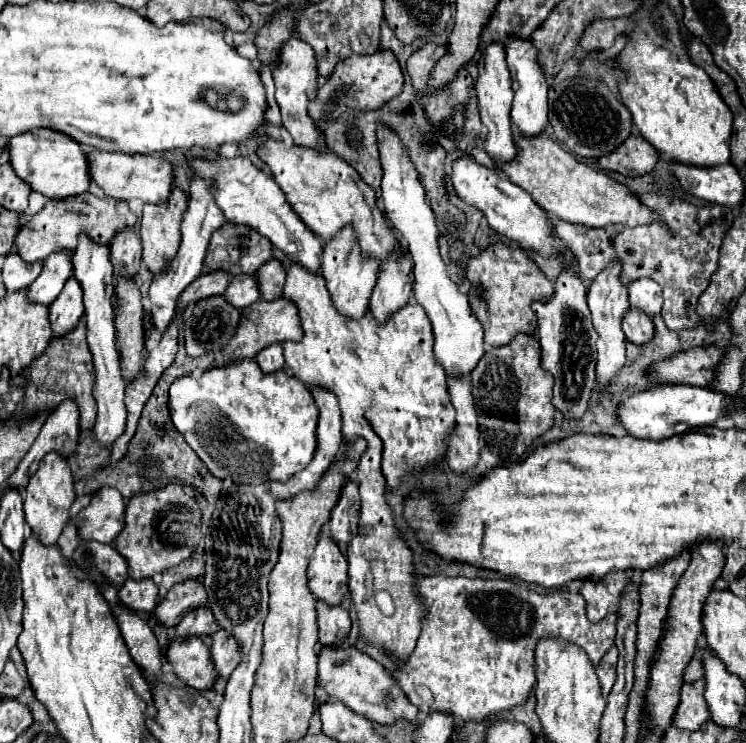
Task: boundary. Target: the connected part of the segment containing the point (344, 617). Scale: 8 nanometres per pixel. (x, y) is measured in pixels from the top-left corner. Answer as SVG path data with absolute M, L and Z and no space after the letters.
M318 601L318 627L320 643L328 647L340 647L352 629L352 619L348 609L342 605L326 605Z

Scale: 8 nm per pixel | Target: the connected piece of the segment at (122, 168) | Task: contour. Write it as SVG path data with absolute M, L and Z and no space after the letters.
M88 149L88 157L92 159L92 179L96 185L104 189L104 193L118 201L142 199L144 203L166 203L170 199L176 175L172 163L162 155L142 155L142 153L114 153L114 151L98 151Z

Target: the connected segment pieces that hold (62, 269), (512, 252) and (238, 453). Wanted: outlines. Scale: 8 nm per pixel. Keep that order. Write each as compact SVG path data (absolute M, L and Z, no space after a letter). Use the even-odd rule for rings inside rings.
M60 249L44 259L40 277L28 287L34 301L50 305L62 291L64 283L72 277L72 249Z
M496 243L492 247L484 249L478 257L468 259L466 277L474 285L472 293L470 293L470 305L476 313L476 317L482 321L484 341L494 347L508 345L518 333L534 335L538 323L536 323L536 317L534 317L534 311L530 309L530 305L534 301L546 301L554 295L554 283L550 283L546 279L546 275L526 255L526 251L520 247L504 245L504 243ZM478 285L484 287L484 293L482 293L484 307L480 307L480 297L476 297ZM486 301L490 305L486 305Z
M276 343L256 355L258 363L244 359L204 371L200 379L178 377L170 385L172 423L218 479L230 477L246 485L288 481L310 463L316 449L318 409L306 385L280 371L284 369L282 351Z

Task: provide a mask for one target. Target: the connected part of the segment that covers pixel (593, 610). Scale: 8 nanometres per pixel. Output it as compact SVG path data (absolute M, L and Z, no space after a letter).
M616 571L606 575L600 581L586 579L580 590L581 595L586 601L586 611L588 619L600 621L602 617L608 615L608 608L617 605L624 587L630 580L630 573Z

